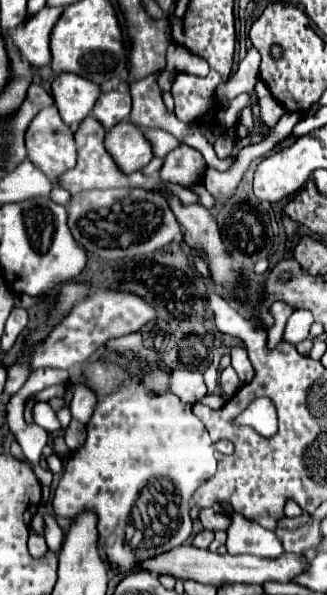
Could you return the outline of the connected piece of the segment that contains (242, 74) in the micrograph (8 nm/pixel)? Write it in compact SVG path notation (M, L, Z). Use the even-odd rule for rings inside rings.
M249 47L247 55L241 59L239 63L239 69L237 73L223 85L217 87L217 99L219 103L225 103L225 101L231 101L233 97L237 97L239 93L249 94L253 99L253 115L259 117L260 107L258 103L258 97L255 93L255 83L259 79L259 61L261 61L261 55L255 47Z

